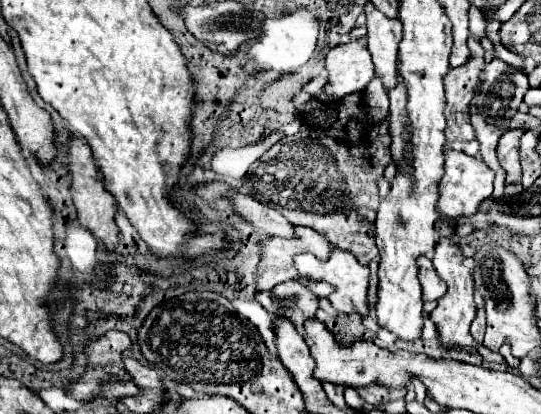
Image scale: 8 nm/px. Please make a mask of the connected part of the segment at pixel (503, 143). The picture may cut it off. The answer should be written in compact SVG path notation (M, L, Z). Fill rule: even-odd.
M521 129L507 131L505 135L501 135L499 145L497 145L499 163L501 163L501 167L507 173L505 185L509 185L509 183L521 183L521 165L519 165L519 155L517 155L521 135L523 135Z

